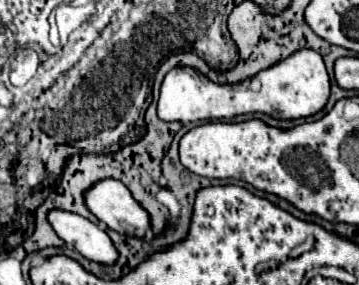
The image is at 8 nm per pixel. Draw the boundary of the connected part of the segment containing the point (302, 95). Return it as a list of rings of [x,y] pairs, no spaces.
[[[294,52],[280,64],[262,70],[252,80],[240,84],[214,84],[194,68],[174,68],[162,82],[162,98],[158,100],[158,116],[166,122],[198,122],[198,120],[228,120],[240,114],[262,112],[282,120],[308,118],[320,112],[330,96],[330,80],[318,52]]]

